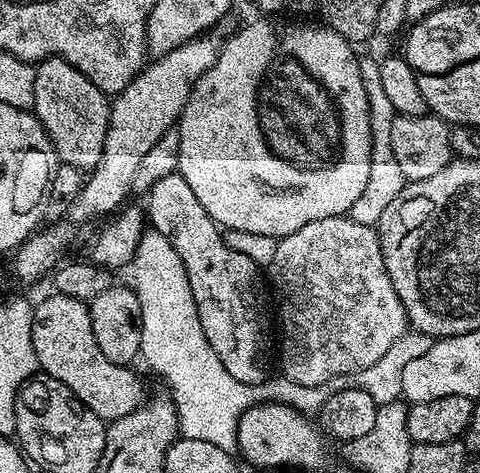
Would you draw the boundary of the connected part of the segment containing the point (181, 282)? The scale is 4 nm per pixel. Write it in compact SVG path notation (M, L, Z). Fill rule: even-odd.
M144 230L129 267L129 281L142 313L140 358L167 381L182 436L204 440L234 456L239 447L240 419L248 409L261 404L280 404L313 417L329 395L335 393L336 386L332 382L305 387L282 375L276 376L277 379L269 377L261 384L234 379L205 338L184 261L160 232Z

